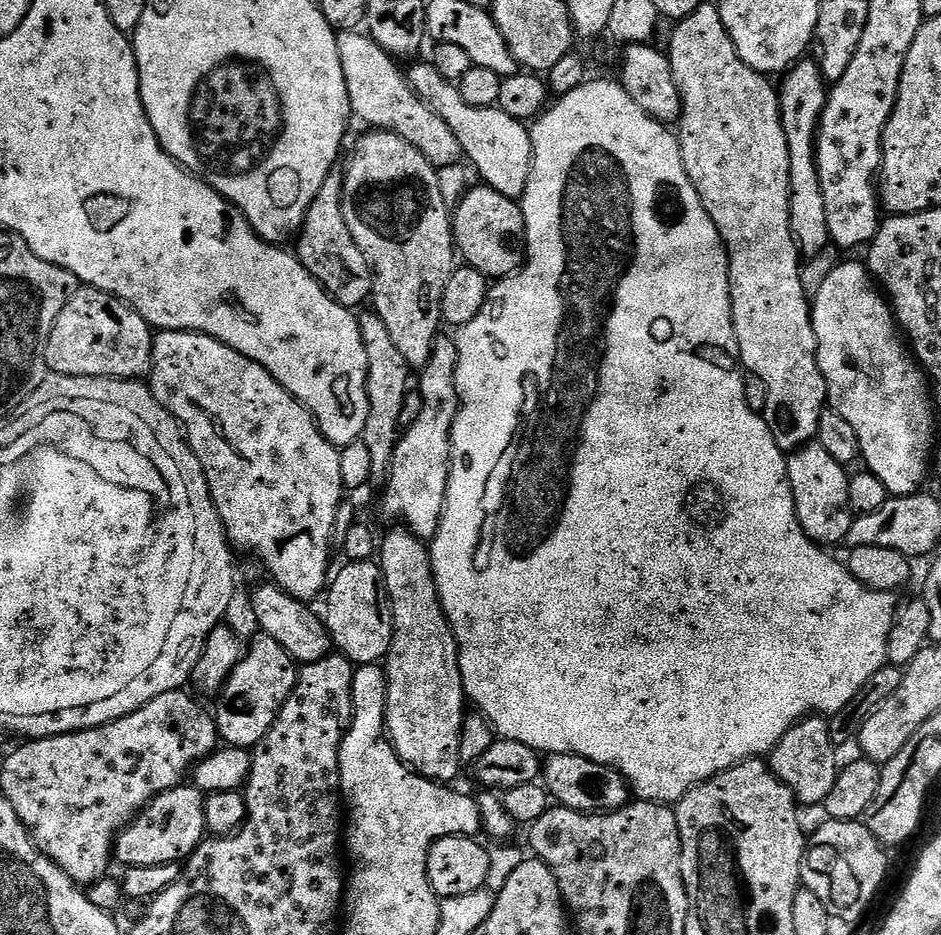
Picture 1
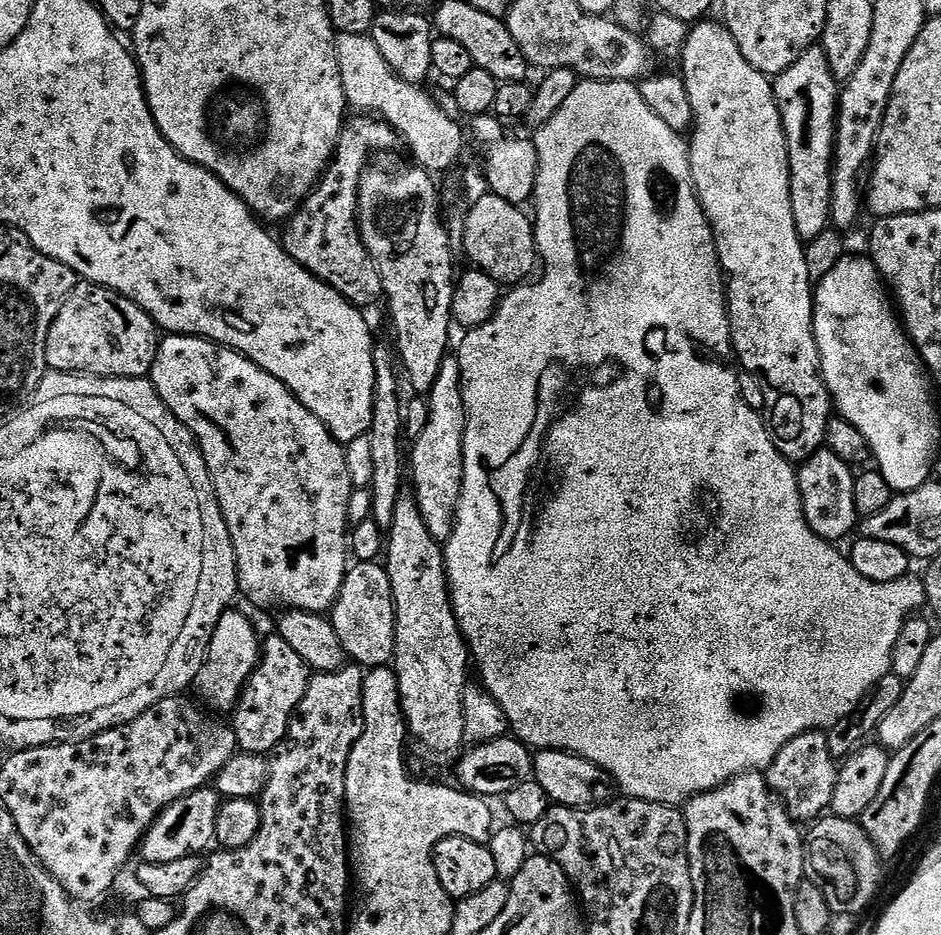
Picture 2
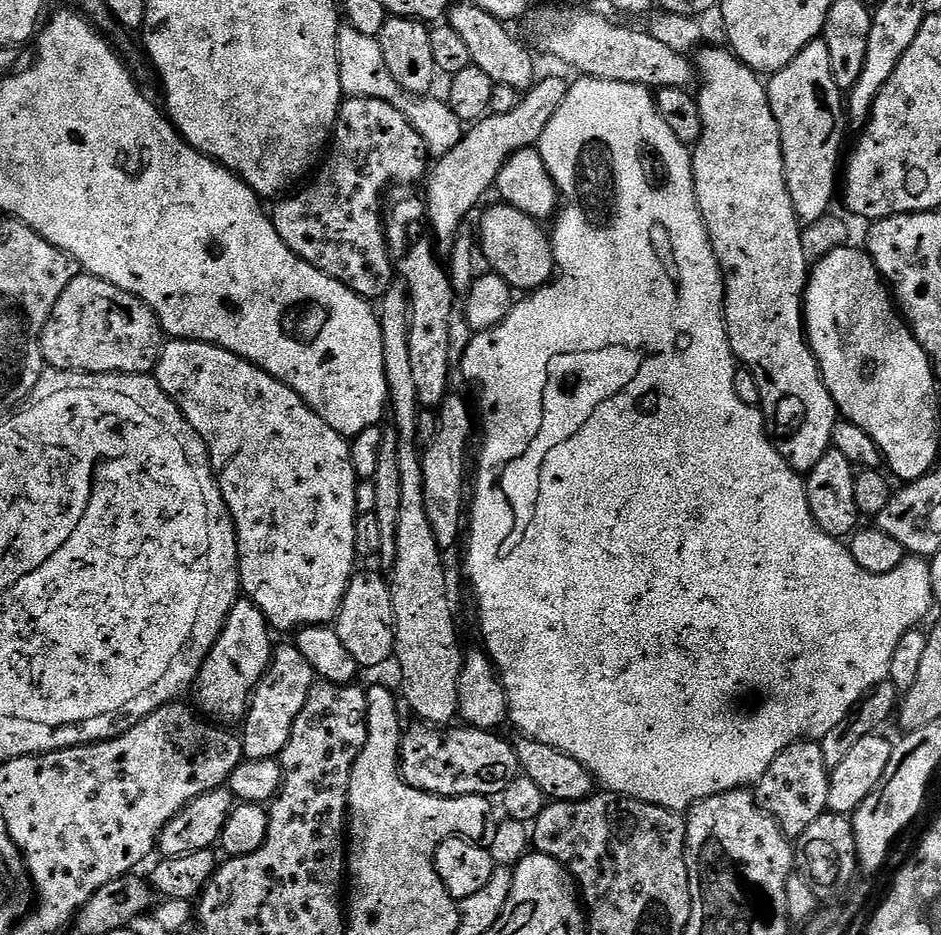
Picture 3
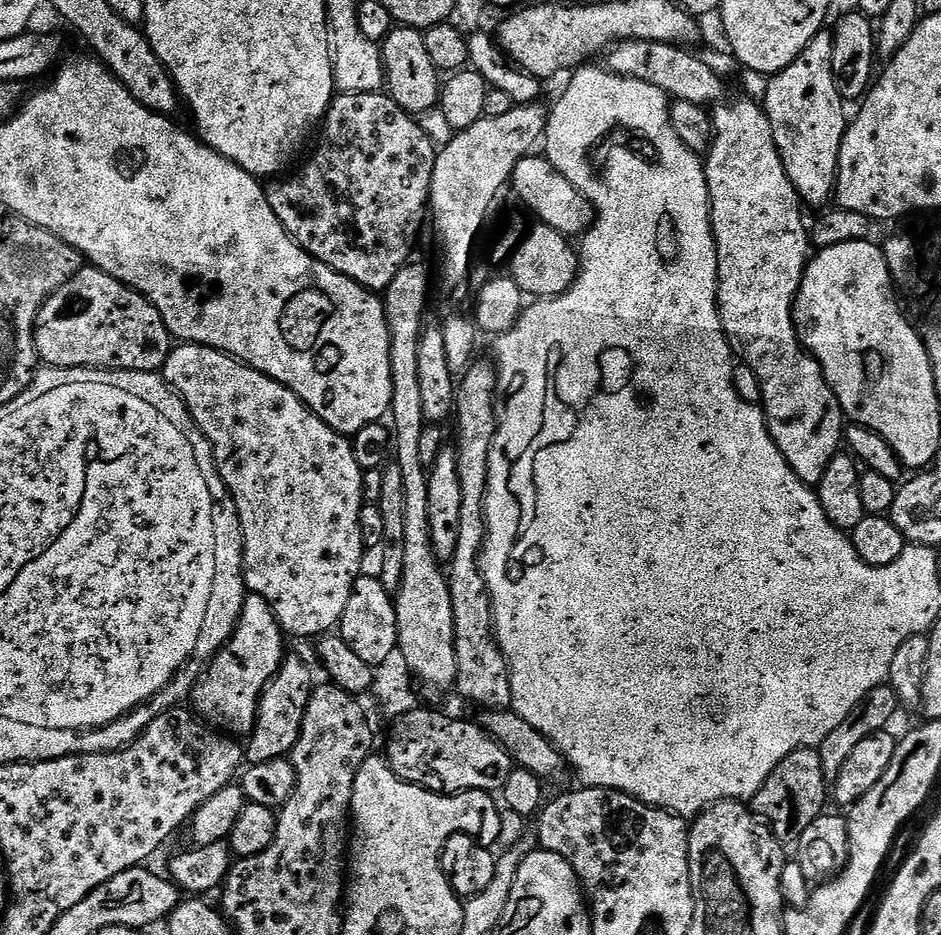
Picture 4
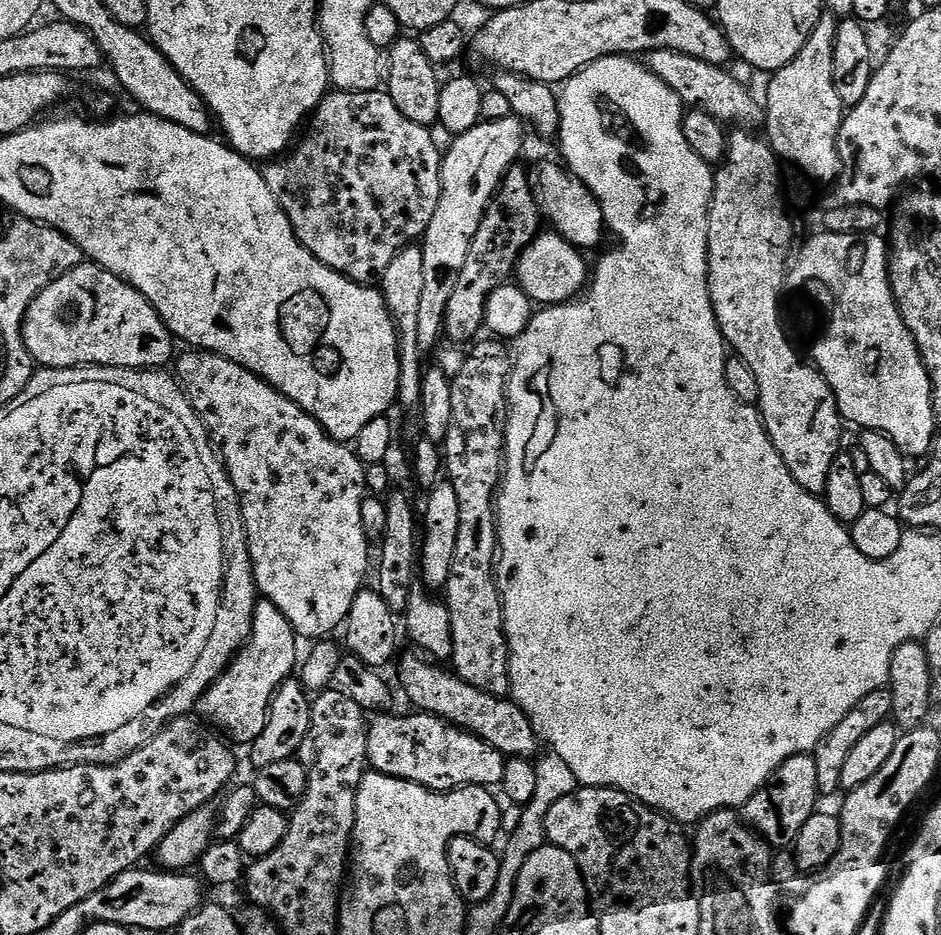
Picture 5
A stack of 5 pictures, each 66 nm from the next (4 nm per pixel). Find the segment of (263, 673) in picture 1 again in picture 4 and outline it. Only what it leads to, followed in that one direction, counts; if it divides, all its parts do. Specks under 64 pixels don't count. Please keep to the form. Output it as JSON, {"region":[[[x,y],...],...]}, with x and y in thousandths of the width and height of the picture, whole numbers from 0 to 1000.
{"region":[[[303,701],[295,721],[291,721],[291,725],[276,743],[272,775],[261,791],[261,813],[265,818],[300,813],[309,805],[317,794],[321,768],[325,764],[325,755],[329,755],[333,735],[330,712],[319,702]]]}

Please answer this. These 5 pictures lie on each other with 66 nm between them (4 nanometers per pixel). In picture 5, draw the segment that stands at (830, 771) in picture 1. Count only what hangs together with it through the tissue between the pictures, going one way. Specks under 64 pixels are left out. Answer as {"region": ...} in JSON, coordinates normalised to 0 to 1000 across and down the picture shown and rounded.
{"region":[[[865,807],[841,809],[818,833],[789,861],[789,876],[800,890],[812,897],[825,909],[837,909],[845,904],[848,892],[852,892],[852,883],[861,879],[861,875],[869,866],[867,855],[874,848],[869,841],[869,819],[865,819]]]}

